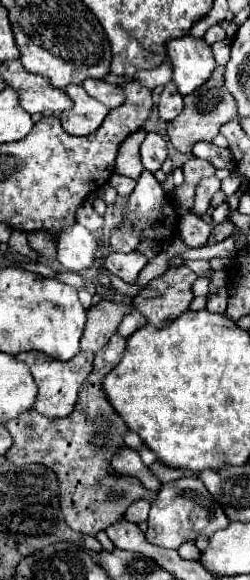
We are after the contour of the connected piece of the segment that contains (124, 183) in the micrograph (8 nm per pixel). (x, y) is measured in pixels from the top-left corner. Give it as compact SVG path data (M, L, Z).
M113 173L107 181L119 195L123 197L129 197L133 193L133 187L135 187L135 179L131 177L125 177L125 175L119 175L119 173Z

